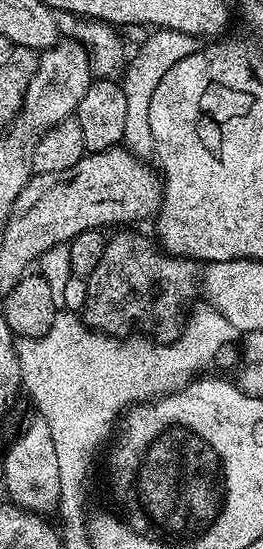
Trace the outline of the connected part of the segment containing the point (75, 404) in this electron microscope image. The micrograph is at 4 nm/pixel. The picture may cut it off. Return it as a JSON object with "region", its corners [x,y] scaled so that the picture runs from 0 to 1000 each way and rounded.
{"region":[[[745,556],[715,570],[692,592],[692,605],[646,623],[586,623],[567,616],[449,616],[342,601],[304,574],[251,565],[205,576],[194,594],[160,612],[103,612],[61,621],[91,719],[99,714],[125,727],[125,736],[141,741],[137,756],[175,765],[183,781],[194,783],[198,811],[209,812],[209,834],[221,836],[224,854],[228,913],[213,923],[221,942],[236,942],[247,933],[308,933],[308,969],[338,969],[338,922],[323,878],[346,825],[395,805],[430,756],[437,765],[449,752],[525,732],[669,714],[658,705],[662,690],[688,685],[719,689],[776,676],[772,670],[821,652],[856,628],[913,621],[916,607],[901,596],[878,592],[848,572],[817,566],[806,556],[768,556]]]}

